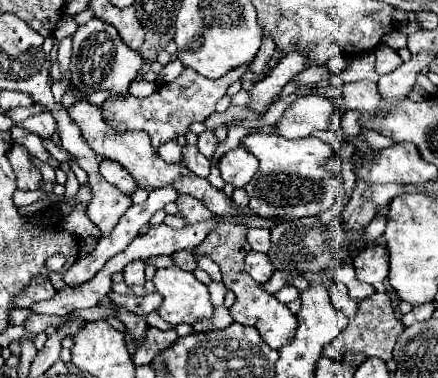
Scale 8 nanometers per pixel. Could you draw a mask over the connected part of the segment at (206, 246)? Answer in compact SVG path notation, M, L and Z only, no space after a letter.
M223 221L223 223L219 223L217 231L211 233L211 235L207 235L207 239L205 239L197 249L177 251L177 253L173 253L173 259L175 259L175 263L177 263L181 269L193 271L193 269L197 267L195 259L197 259L199 255L211 257L211 259L219 265L219 269L221 269L225 287L231 289L231 291L237 295L237 301L235 301L235 305L231 307L233 319L235 319L237 323L241 323L241 325L255 327L255 329L259 331L261 339L263 339L271 349L277 349L277 351L279 351L285 343L289 343L289 341L293 339L293 331L297 329L297 319L295 319L295 315L287 309L287 305L279 303L273 295L267 295L267 293L259 287L259 283L255 283L255 281L251 279L251 275L245 273L245 269L243 269L243 259L245 259L245 255L251 251L251 247L249 247L245 235L247 235L247 227L245 227L245 225L239 225L239 223L225 223L225 221Z

